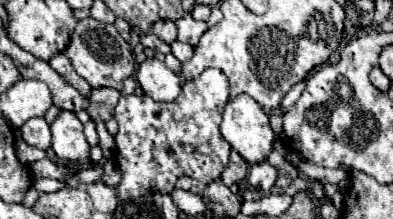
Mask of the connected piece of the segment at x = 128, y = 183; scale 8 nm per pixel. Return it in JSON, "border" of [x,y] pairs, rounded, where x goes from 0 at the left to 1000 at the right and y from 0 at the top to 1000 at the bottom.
{"border":[[[524,315],[473,370],[458,434],[433,470],[392,461],[377,434],[305,443],[290,507],[290,543],[300,553],[300,607],[290,626],[295,753],[310,781],[300,845],[305,909],[351,909],[372,890],[382,854],[397,854],[402,881],[438,881],[463,799],[494,808],[509,836],[555,817],[590,689],[555,589],[580,443],[585,379],[560,315]]]}

